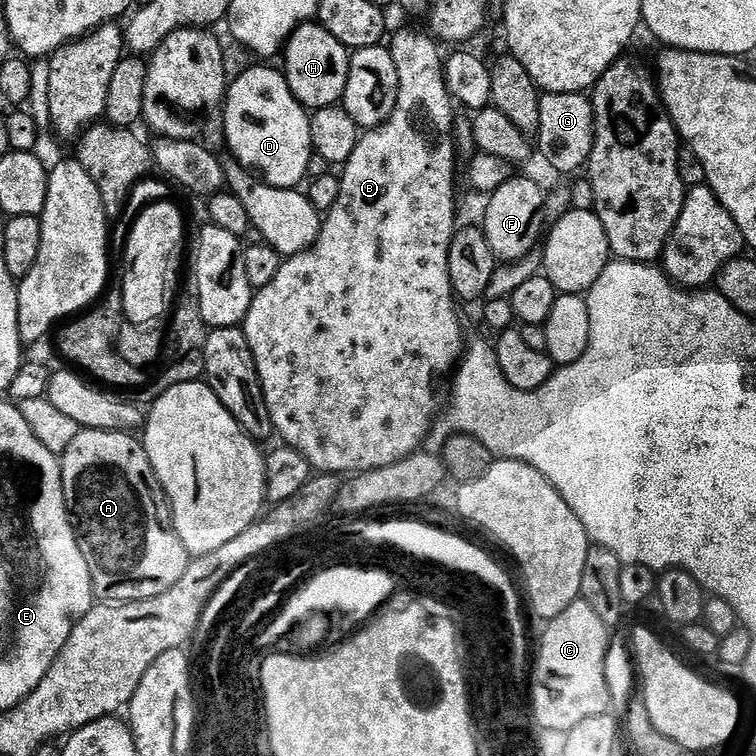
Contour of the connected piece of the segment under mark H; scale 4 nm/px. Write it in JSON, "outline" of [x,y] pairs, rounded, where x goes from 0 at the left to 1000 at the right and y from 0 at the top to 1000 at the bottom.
{"outline":[[[422,29],[396,32],[381,49],[374,74],[373,90],[380,99],[384,119],[403,143],[438,143],[454,134],[466,81],[463,65]]]}

